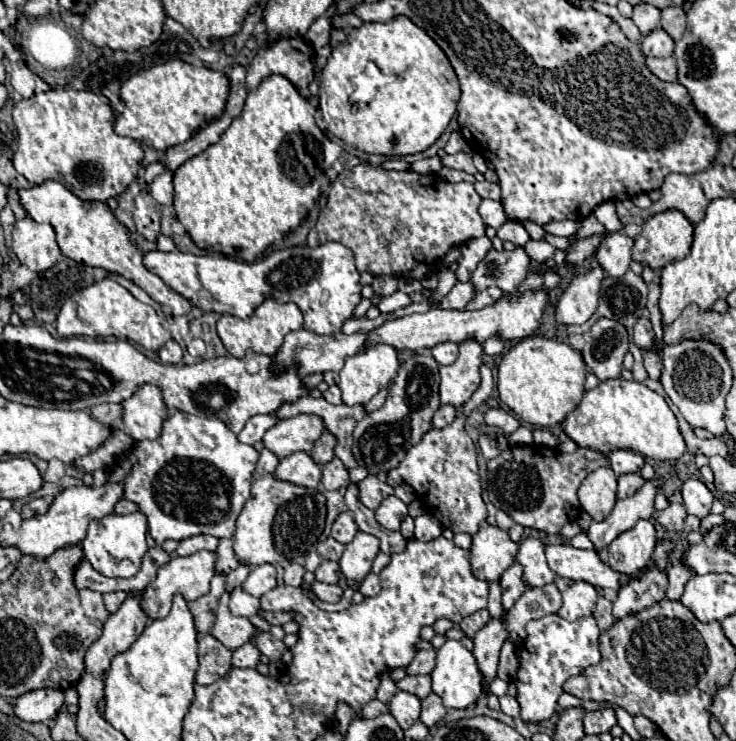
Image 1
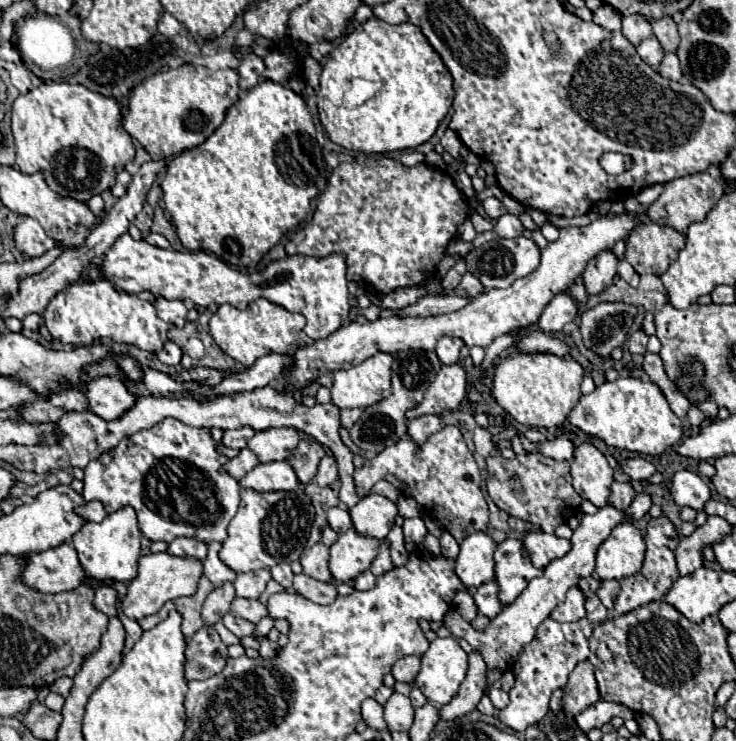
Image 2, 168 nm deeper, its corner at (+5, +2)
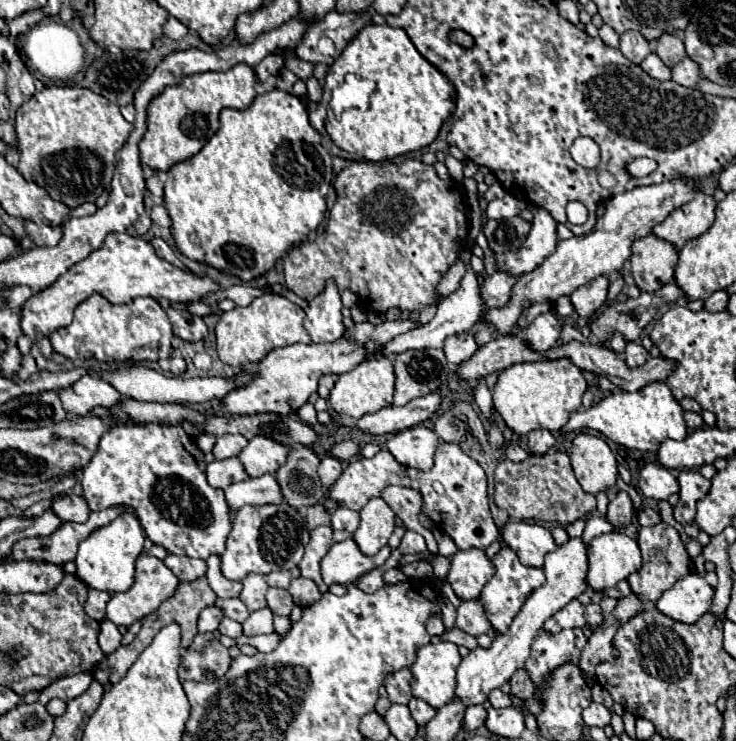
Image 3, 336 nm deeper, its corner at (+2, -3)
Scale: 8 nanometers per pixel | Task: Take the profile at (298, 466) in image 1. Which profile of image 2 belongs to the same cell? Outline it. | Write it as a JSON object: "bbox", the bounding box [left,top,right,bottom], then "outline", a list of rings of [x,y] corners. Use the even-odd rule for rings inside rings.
{"bbox":[240,462,300,492],"outline":[[[266,462],[258,464],[246,478],[240,480],[242,486],[254,488],[258,492],[272,492],[272,490],[296,490],[300,486],[298,476],[290,462]]]}

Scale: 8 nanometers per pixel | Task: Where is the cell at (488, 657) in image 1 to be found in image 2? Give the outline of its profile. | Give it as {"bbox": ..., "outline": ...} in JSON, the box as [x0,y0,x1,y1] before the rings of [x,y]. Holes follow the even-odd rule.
{"bbox":[440,650,488,720],"outline":[[[472,650],[468,654],[468,662],[470,662],[470,668],[468,668],[468,674],[462,682],[458,696],[450,704],[442,706],[440,710],[444,720],[454,720],[458,716],[472,712],[478,706],[480,698],[486,694],[486,672],[488,670],[486,670],[486,662],[482,654],[478,650]]]}

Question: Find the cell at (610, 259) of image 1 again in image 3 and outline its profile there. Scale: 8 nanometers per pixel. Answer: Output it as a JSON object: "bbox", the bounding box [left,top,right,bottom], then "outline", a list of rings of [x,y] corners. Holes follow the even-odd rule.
{"bbox":[569,275,609,327],"outline":[[[605,275],[589,281],[587,285],[583,287],[577,287],[569,299],[575,307],[575,313],[577,313],[577,325],[579,327],[587,327],[591,317],[599,311],[599,307],[605,303],[607,299],[607,287],[609,287],[609,279]]]}

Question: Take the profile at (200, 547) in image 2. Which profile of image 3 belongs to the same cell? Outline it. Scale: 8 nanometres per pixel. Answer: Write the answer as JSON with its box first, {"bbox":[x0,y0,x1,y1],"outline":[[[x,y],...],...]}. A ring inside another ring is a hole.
{"bbox":[163,555,207,583],"outline":[[[167,555],[163,563],[177,575],[181,583],[191,583],[199,577],[205,575],[207,563],[203,559],[191,559],[191,557],[177,557],[177,555]]]}

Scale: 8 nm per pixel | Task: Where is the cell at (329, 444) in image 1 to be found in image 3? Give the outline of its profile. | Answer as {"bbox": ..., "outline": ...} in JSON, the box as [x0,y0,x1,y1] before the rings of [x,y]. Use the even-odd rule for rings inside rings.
{"bbox":[275,449,325,509],"outline":[[[291,449],[285,465],[275,471],[281,495],[293,509],[311,507],[325,499],[317,465],[319,457],[313,449]]]}

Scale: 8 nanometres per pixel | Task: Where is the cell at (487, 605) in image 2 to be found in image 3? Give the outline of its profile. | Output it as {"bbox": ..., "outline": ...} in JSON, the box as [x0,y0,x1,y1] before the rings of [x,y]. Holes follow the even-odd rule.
{"bbox":[457,599,491,637],"outline":[[[473,599],[473,601],[463,601],[459,607],[457,607],[457,627],[473,637],[479,637],[487,631],[491,631],[491,625],[485,617],[485,611],[483,611],[483,605]]]}

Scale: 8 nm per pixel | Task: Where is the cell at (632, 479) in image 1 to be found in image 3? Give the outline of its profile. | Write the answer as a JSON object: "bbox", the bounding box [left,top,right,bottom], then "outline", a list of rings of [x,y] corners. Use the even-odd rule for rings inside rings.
{"bbox":[605,491,633,529],"outline":[[[619,491],[617,495],[611,497],[605,519],[607,519],[615,529],[621,529],[621,527],[625,527],[625,525],[631,523],[631,517],[633,517],[631,499],[629,499],[629,495],[627,495],[625,491]]]}

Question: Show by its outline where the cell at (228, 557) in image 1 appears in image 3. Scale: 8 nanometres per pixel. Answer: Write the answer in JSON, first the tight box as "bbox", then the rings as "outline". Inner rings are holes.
{"bbox":[205,555,243,597],"outline":[[[217,555],[207,559],[207,573],[205,573],[211,589],[217,593],[217,597],[239,597],[243,585],[237,581],[229,581],[221,573],[221,559]]]}

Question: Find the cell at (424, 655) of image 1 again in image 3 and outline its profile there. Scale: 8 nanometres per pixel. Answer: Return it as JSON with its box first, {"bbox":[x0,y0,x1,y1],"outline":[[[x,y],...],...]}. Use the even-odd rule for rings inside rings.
{"bbox":[385,667,413,705],"outline":[[[407,667],[395,671],[391,677],[385,679],[385,689],[391,703],[401,703],[401,705],[409,703],[409,699],[413,697],[409,681],[411,681],[411,673]]]}

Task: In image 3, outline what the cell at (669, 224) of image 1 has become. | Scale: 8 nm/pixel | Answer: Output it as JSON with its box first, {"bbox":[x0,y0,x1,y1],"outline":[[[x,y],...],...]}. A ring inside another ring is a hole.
{"bbox":[631,235,677,293],"outline":[[[647,235],[633,243],[631,273],[639,291],[655,293],[669,281],[673,281],[677,265],[677,249],[667,241]]]}

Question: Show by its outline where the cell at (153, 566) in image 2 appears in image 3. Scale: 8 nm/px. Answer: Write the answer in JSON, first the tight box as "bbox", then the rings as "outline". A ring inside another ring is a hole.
{"bbox":[105,553,179,627],"outline":[[[143,553],[141,557],[137,557],[137,563],[135,563],[135,583],[133,583],[133,587],[125,593],[113,593],[111,595],[111,599],[107,603],[107,611],[105,611],[107,619],[113,621],[115,625],[129,627],[137,619],[151,615],[161,605],[161,601],[165,601],[165,597],[171,597],[175,593],[177,585],[179,585],[179,579],[173,575],[171,569],[165,567],[165,563],[161,559]]]}

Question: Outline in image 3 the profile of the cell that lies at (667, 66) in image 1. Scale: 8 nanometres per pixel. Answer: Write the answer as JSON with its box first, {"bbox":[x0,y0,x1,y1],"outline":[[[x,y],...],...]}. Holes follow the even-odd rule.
{"bbox":[671,57,701,87],"outline":[[[685,57],[685,61],[679,61],[671,69],[671,73],[673,73],[673,81],[683,85],[683,87],[695,87],[701,81],[699,65],[693,59],[689,59],[689,57]]]}

